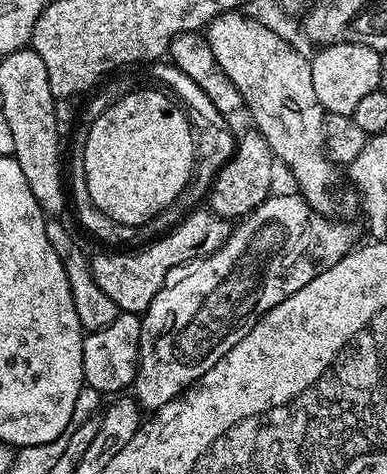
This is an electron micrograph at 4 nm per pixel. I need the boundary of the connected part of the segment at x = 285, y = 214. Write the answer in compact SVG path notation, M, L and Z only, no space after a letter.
M297 193L277 194L264 199L252 213L241 219L231 229L219 250L199 257L197 265L190 268L195 270L187 269L183 278L175 277L167 281L141 315L140 356L132 397L143 411L156 412L193 386L200 376L204 376L204 372L208 372L208 368L212 368L212 364L216 364L216 360L230 351L232 340L240 334L238 326L245 327L257 322L263 314L276 308L276 304L300 292L304 284L316 280L320 272L332 268L332 264L355 249L359 239L357 228L350 226L354 224L346 220L325 218L316 213Z

